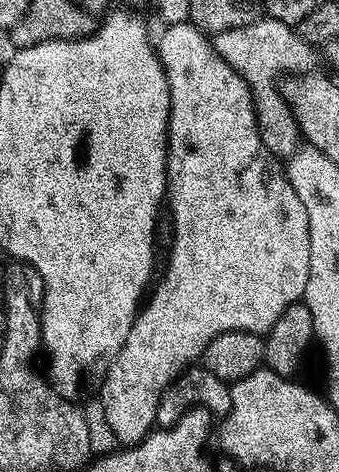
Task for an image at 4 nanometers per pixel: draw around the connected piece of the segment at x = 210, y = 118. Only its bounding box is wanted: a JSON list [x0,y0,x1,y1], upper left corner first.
[99,21,311,447]

